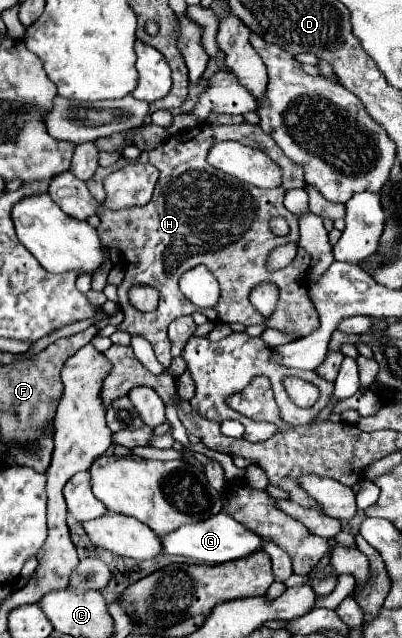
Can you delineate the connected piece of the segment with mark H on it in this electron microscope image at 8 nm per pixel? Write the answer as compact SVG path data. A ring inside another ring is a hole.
M197 125L189 131L171 135L163 145L157 149L141 153L137 161L150 163L161 171L161 177L157 181L155 193L151 203L143 207L131 207L131 209L119 209L111 211L103 207L105 191L103 191L103 179L121 169L131 160L121 157L111 167L99 167L95 175L87 181L87 189L99 201L97 217L101 219L101 225L97 227L97 233L103 241L103 245L119 245L123 259L125 259L125 281L119 285L119 307L125 313L125 321L119 325L121 331L133 331L143 335L149 343L153 343L157 361L167 369L171 363L171 343L167 339L167 325L181 317L191 315L193 311L201 311L207 315L213 323L243 323L243 325L257 325L267 323L267 327L275 327L287 333L295 333L299 337L305 337L319 329L319 315L315 313L315 307L311 305L311 299L307 297L307 269L311 263L311 255L299 247L295 261L283 269L269 273L265 263L269 253L285 243L295 243L299 239L299 223L293 213L289 213L283 205L283 197L289 189L301 189L305 187L303 179L303 167L299 167L293 161L287 161L287 165L281 165L283 169L283 181L277 189L259 189L251 187L247 183L241 183L239 179L211 167L207 163L209 149L221 141L221 135L227 135L227 127L213 127L213 125ZM281 215L287 219L291 233L287 237L275 237L269 231L269 221ZM195 265L207 265L207 269L215 275L221 287L221 297L215 307L201 309L193 305L179 289L179 277L189 271ZM261 283L273 283L279 287L281 295L281 309L275 309L273 315L265 321L261 313L251 305L249 295L251 291ZM133 285L151 285L159 291L159 307L153 313L137 311L129 299L127 291Z

